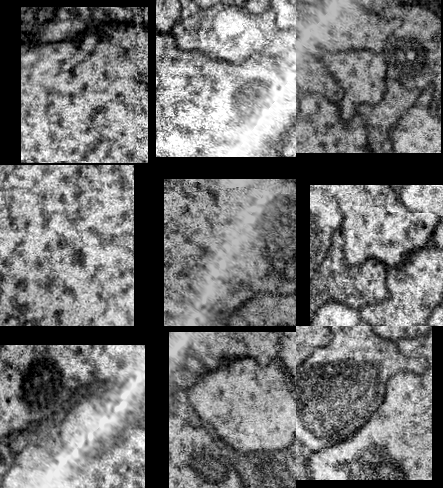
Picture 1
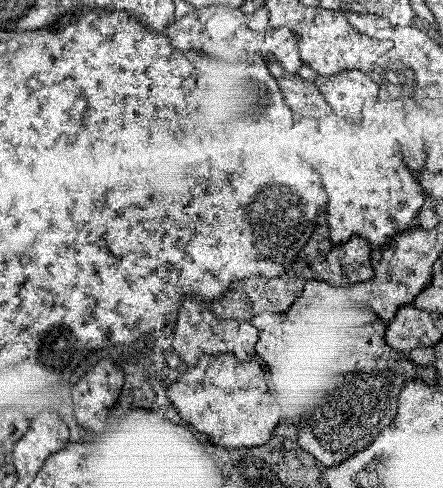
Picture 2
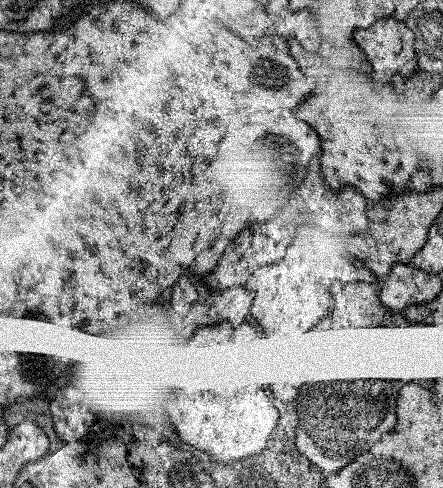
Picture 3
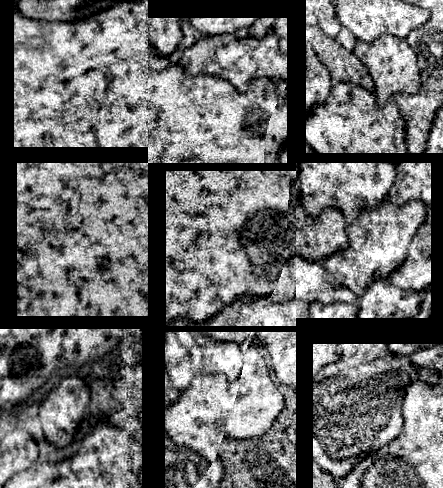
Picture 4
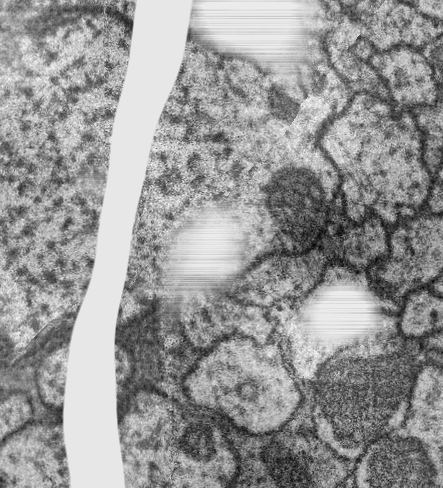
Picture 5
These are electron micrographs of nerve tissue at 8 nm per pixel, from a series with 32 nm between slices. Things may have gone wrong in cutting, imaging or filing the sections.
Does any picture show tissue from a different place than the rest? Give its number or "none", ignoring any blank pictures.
none

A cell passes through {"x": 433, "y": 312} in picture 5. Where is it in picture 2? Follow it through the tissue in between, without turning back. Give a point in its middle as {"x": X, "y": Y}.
{"x": 412, "y": 329}

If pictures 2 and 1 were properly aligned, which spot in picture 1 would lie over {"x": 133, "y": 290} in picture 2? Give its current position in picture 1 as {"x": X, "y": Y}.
{"x": 107, "y": 304}

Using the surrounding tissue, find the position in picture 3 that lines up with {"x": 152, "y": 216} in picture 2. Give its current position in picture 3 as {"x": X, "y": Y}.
{"x": 129, "y": 216}

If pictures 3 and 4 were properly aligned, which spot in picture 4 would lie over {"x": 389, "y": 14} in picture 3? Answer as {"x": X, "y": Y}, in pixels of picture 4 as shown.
{"x": 390, "y": 33}

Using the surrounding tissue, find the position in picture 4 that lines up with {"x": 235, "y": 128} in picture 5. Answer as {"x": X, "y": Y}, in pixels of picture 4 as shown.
{"x": 211, "y": 145}

